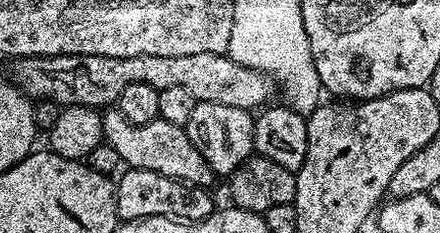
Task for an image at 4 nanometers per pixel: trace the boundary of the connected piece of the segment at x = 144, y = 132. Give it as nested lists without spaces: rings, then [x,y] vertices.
[[[116,107],[106,108],[101,122],[105,132],[104,144],[115,147],[115,151],[119,151],[119,159],[128,168],[150,169],[173,177],[176,181],[185,181],[189,185],[212,186],[211,183],[215,180],[214,171],[207,163],[207,159],[203,159],[203,155],[195,151],[195,143],[191,143],[182,126],[160,119],[142,125],[127,123],[127,119],[123,119],[123,115]]]

